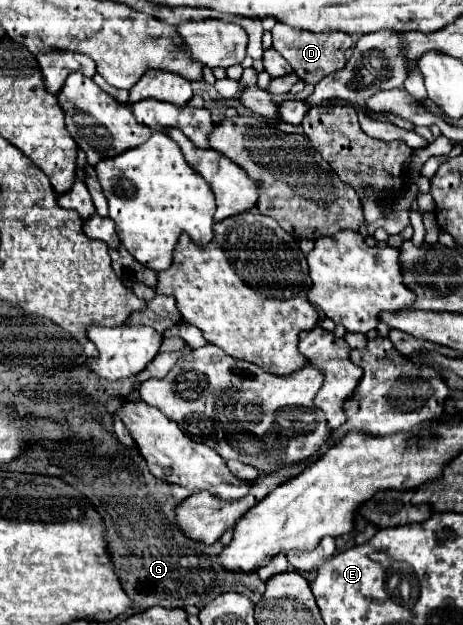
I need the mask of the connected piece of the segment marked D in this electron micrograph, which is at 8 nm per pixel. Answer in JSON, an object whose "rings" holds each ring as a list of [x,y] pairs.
{"rings":[[[277,23],[271,33],[273,33],[273,49],[295,69],[295,73],[299,73],[303,81],[313,85],[319,83],[325,75],[343,69],[345,51],[353,45],[353,39],[345,33],[307,33],[285,27],[283,23]]]}

